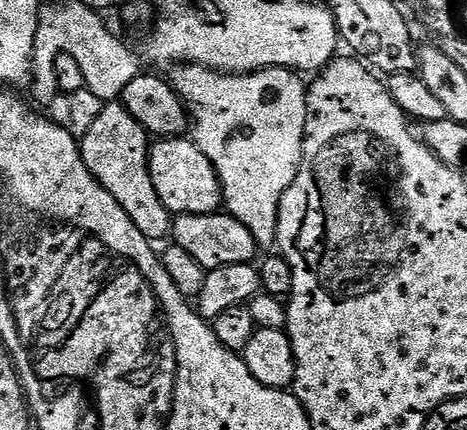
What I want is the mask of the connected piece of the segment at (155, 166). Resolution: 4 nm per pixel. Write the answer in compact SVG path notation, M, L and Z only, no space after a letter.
M163 137L150 148L149 177L157 197L176 215L214 215L223 207L223 186L215 167L191 137Z

